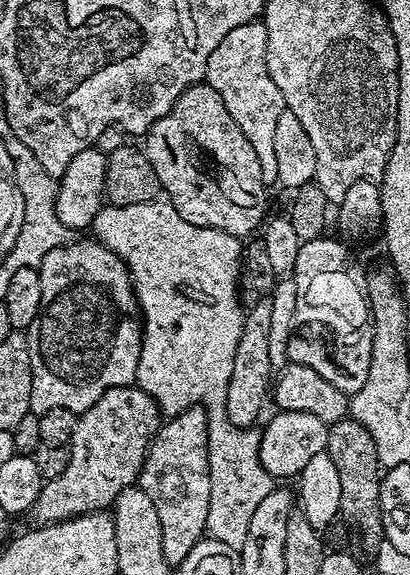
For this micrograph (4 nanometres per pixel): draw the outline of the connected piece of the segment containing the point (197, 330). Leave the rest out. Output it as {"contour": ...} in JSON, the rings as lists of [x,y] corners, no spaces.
{"contour":[[[162,199],[136,203],[135,205],[116,205],[107,204],[99,213],[98,218],[94,220],[92,226],[97,240],[101,241],[114,253],[118,254],[126,262],[127,269],[132,274],[134,282],[134,296],[140,302],[141,312],[144,314],[144,334],[142,337],[142,364],[139,368],[136,378],[138,388],[152,395],[152,399],[158,404],[159,410],[166,415],[175,415],[183,413],[186,409],[192,409],[198,406],[208,407],[208,435],[207,449],[210,450],[208,463],[210,464],[210,486],[212,495],[210,496],[210,506],[208,507],[208,523],[206,524],[206,533],[215,537],[220,543],[228,543],[228,547],[241,550],[244,539],[248,539],[248,527],[252,524],[252,514],[256,512],[256,507],[260,507],[260,502],[271,491],[276,488],[275,478],[270,476],[270,472],[262,465],[262,435],[257,428],[239,427],[228,416],[226,408],[226,389],[229,387],[230,376],[236,359],[236,349],[240,343],[242,334],[242,322],[244,320],[244,309],[238,306],[238,272],[239,275],[244,269],[244,245],[239,238],[231,233],[225,233],[219,229],[209,229],[188,223],[177,213],[173,205]]]}

